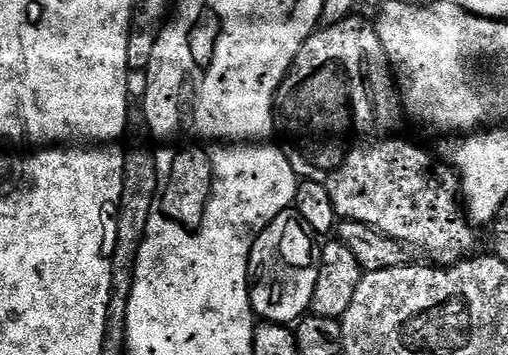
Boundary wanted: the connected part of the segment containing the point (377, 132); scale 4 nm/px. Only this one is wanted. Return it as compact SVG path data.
M351 16L340 20L340 24L322 26L310 35L300 48L296 60L290 65L289 72L284 76L284 80L278 85L278 91L274 93L274 134L276 135L276 145L282 151L282 155L292 164L294 173L299 179L324 184L328 188L328 196L332 196L332 204L336 208L339 219L348 222L359 222L368 224L372 229L386 234L390 238L402 243L403 247L414 250L423 250L427 254L429 261L435 266L455 266L475 253L474 245L478 238L475 227L464 217L460 209L460 183L453 169L446 168L441 174L438 166L434 163L434 158L430 154L425 154L418 146L413 146L408 139L402 135L402 122L404 123L404 111L400 101L400 95L395 79L392 77L392 67L386 58L384 48L380 44L380 36L373 25L370 26L359 16Z

